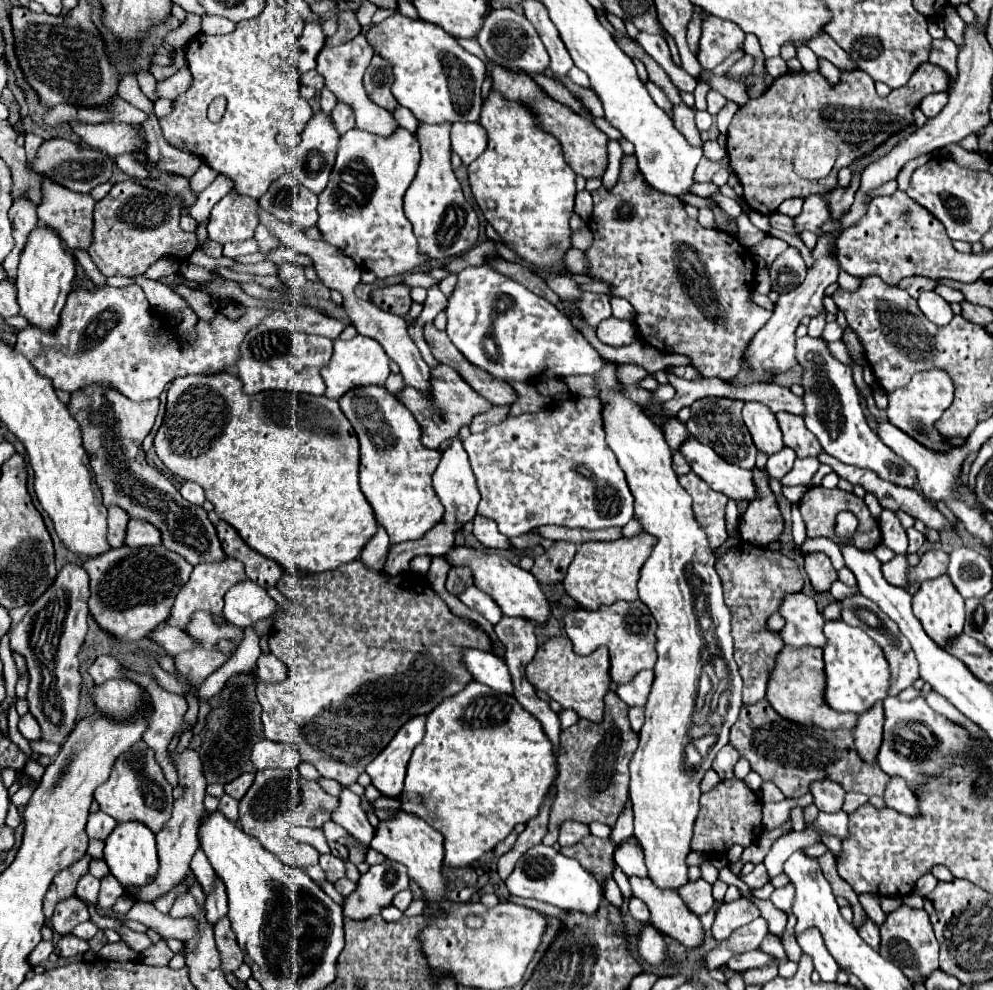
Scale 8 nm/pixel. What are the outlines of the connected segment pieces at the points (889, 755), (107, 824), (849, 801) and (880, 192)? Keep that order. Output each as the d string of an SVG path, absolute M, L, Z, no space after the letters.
M896 697L884 699L884 739L878 751L878 765L888 775L904 777L906 785L912 789L922 785L930 775L944 769L946 765L966 761L972 755L958 755L968 743L968 735L962 727L954 725L946 717L938 715L928 707L922 697L912 701L900 701Z
M96 811L96 813L88 815L86 835L88 835L88 839L106 841L106 837L114 831L114 827L116 827L116 821L110 815L106 815L102 811Z
M846 793L846 799L844 799L844 805L842 805L842 811L852 813L852 811L858 809L860 805L864 805L866 801L868 801L868 795L864 795L864 793Z
M888 181L888 183L884 183L884 185L880 185L880 187L872 189L872 191L868 191L868 199L892 195L896 189L898 189L898 187L896 187L896 181Z

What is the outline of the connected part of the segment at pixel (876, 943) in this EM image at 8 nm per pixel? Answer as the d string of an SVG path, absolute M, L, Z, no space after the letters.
M866 919L866 923L860 927L860 937L872 947L872 949L880 949L880 933L878 933L878 927L870 921L870 919Z

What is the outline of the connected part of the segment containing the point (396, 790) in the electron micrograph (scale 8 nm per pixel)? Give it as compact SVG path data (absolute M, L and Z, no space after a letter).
M426 717L410 719L398 735L382 749L380 755L376 755L374 763L366 767L366 773L372 779L372 785L384 795L384 797L400 797L404 787L404 775L408 759L414 751L414 747L424 737L424 721Z

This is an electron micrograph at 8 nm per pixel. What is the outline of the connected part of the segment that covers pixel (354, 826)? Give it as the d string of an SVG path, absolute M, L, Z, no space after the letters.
M346 787L342 789L340 805L334 811L334 821L342 825L358 843L370 847L370 839L374 837L374 827L370 825L366 813L360 807L360 797Z

